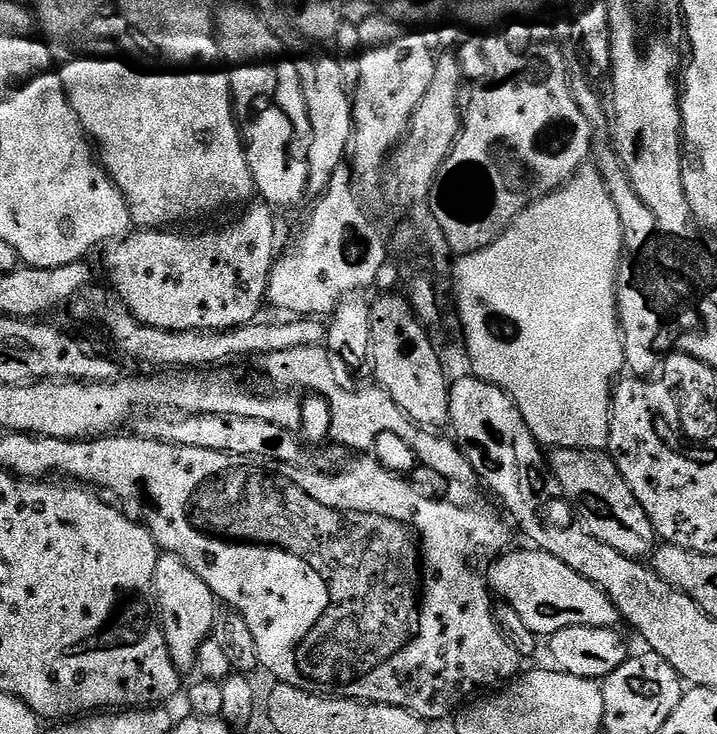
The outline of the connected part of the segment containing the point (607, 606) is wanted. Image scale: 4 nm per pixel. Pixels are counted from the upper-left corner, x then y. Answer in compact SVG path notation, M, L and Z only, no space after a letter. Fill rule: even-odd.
M539 550L512 551L505 551L501 555L505 556L493 566L490 588L537 637L550 637L558 630L566 630L566 626L616 628L621 623L621 614L608 595L594 582L582 578L582 574L570 570L566 562L558 562L558 558Z

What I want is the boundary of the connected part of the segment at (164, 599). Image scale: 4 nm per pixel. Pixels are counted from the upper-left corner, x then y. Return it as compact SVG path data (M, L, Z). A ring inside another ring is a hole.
M164 552L156 561L156 573L152 579L155 595L158 597L158 619L164 630L166 646L170 650L170 658L181 674L191 673L196 667L198 650L202 642L212 636L214 618L218 615L216 595L186 566L181 556L172 552Z

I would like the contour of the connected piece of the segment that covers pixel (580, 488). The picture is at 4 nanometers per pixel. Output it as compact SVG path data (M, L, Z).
M558 448L551 453L550 471L562 496L577 504L576 512L585 524L587 535L598 538L606 546L614 546L623 556L644 558L657 547L656 529L646 510L634 498L634 490L626 486L626 478L604 450L591 448Z

